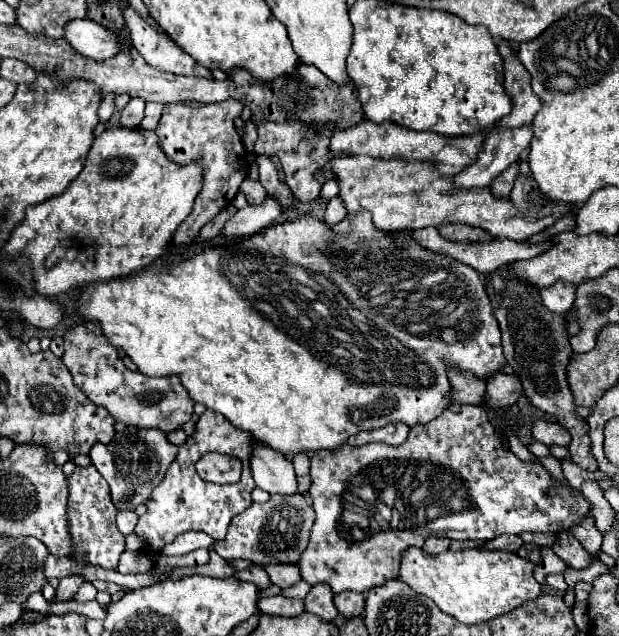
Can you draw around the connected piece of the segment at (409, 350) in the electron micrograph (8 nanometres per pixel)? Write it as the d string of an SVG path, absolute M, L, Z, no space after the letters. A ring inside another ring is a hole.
M368 212L348 214L342 222L334 226L314 218L312 214L300 214L294 220L264 228L238 242L228 242L224 246L206 244L200 252L180 260L178 264L168 264L168 266L154 264L140 272L126 274L116 280L108 280L106 284L98 284L98 282L88 284L82 288L82 292L76 298L76 312L84 320L98 322L110 344L122 350L138 366L142 374L180 376L182 386L188 390L194 402L200 402L214 412L220 412L230 424L234 424L240 430L252 432L260 442L274 448L276 452L286 454L288 458L294 454L318 452L322 448L334 450L346 444L348 436L358 434L362 430L382 428L390 422L404 422L408 426L426 424L436 416L440 416L444 408L452 404L452 400L448 398L448 394L452 394L452 384L446 372L448 368L452 368L454 372L470 372L480 380L490 380L494 374L502 372L502 368L508 364L502 354L498 320L494 318L490 298L484 290L484 282L480 274L468 264L462 264L460 260L448 254L430 252L428 248L420 246L412 236L398 240L394 232L376 228ZM384 314L406 314L406 324L430 324L430 336L414 336L404 328L400 328L398 326L400 322L394 322ZM444 338L464 338L464 340L448 344L444 342Z

